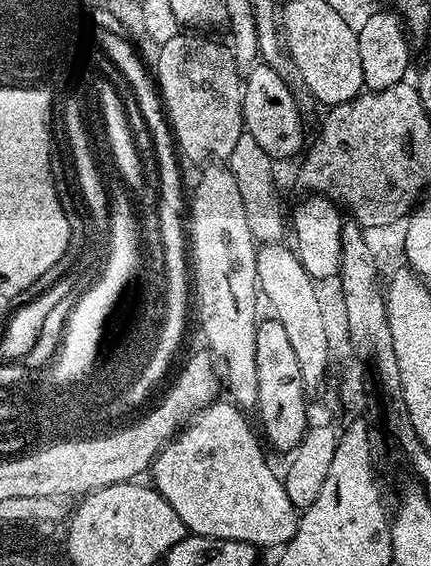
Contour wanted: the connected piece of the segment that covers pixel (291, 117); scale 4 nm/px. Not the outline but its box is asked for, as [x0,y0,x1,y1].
[243,61,304,161]

